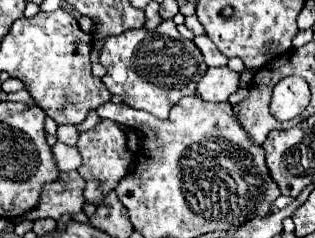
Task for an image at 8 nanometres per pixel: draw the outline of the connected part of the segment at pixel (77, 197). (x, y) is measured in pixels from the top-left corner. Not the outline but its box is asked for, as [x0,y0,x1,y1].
[25,172,85,220]

